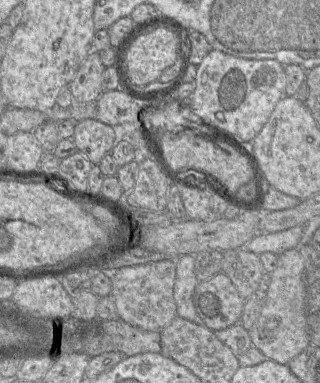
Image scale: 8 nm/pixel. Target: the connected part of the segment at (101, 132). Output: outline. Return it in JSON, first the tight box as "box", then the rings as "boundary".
{"box":[73,119,120,165],"boundary":[[[95,119],[79,121],[73,136],[78,151],[93,165],[98,165],[111,152],[119,138],[120,132],[117,129]]]}

